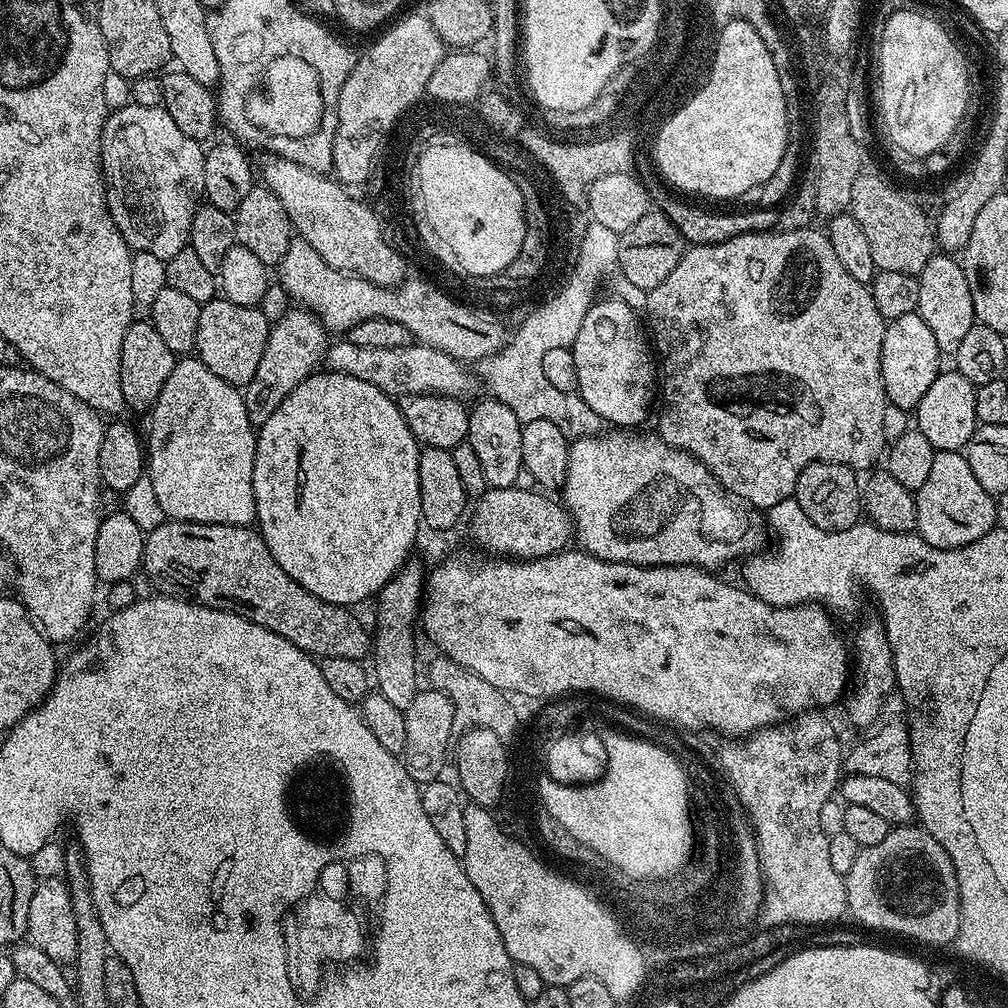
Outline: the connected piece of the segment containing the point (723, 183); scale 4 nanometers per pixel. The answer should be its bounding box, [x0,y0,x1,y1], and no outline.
[654,20,790,200]

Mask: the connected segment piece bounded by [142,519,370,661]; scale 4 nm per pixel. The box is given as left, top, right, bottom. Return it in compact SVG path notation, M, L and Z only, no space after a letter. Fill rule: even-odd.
M165 519L163 524L153 528L144 538L144 562L142 565L143 575L152 581L153 585L165 596L178 596L187 598L198 604L205 604L208 608L221 608L227 612L238 614L242 618L246 618L250 622L254 622L258 626L262 626L266 630L270 630L274 634L278 634L282 638L286 638L286 642L294 642L294 646L298 646L298 650L308 653L313 658L323 658L325 656L333 656L334 658L350 658L351 660L363 661L370 652L370 632L363 628L354 617L351 616L347 607L339 604L331 604L322 598L318 598L314 594L310 594L310 590L306 590L298 582L294 582L294 578L290 578L290 574L286 574L286 570L282 570L282 566L278 566L278 562L274 558L274 554L270 554L270 550L266 546L263 536L255 527L245 526L243 524L195 524L189 520L169 520Z

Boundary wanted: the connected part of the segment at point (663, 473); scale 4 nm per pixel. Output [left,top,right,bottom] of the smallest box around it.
[562,430,770,570]

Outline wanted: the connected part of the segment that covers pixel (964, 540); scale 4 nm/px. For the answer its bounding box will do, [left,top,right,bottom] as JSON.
[915,451,997,548]

